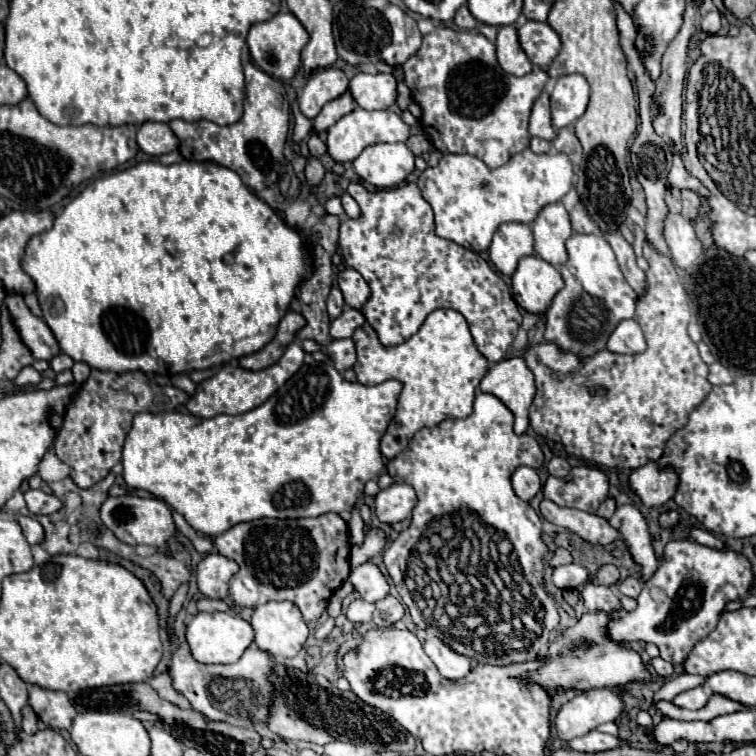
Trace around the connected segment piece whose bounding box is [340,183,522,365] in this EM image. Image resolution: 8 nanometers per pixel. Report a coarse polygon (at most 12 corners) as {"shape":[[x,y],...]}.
{"shape":[[350,183],[344,261],[382,345],[434,309],[504,359],[522,315],[474,251],[434,233],[416,183]]}

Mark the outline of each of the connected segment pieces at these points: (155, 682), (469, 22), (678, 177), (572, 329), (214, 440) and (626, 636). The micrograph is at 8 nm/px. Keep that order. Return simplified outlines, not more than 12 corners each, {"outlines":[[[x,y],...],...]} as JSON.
{"outlines":[[[168,671],[148,679],[162,699],[186,707],[190,703],[172,687]],[[466,5],[456,11],[454,23],[462,29],[474,29],[476,19]],[[680,155],[674,163],[668,173],[668,185],[678,189],[698,191],[702,197],[708,189],[698,179],[688,175]],[[574,233],[544,343],[586,359],[638,297],[602,235]],[[308,361],[266,403],[138,413],[124,481],[220,535],[350,511],[402,385]],[[668,541],[616,645],[650,641],[682,665],[744,597],[734,549]]]}

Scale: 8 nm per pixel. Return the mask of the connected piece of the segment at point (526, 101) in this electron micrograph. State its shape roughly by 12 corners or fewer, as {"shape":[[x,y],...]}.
{"shape":[[438,27],[402,65],[438,151],[498,167],[530,145],[546,71]]}

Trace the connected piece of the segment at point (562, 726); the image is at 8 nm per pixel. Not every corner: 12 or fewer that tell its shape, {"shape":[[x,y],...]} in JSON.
{"shape":[[592,689],[556,715],[556,733],[572,741],[624,711],[620,689]]}

